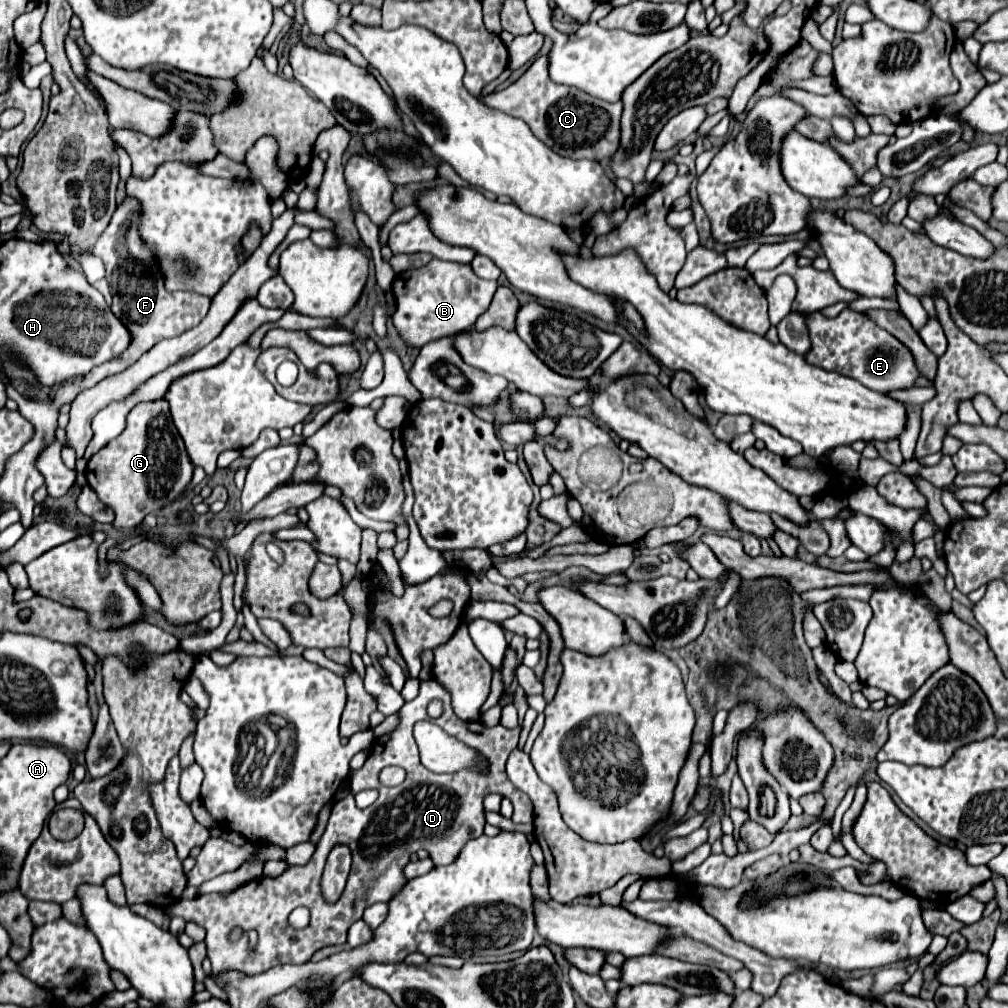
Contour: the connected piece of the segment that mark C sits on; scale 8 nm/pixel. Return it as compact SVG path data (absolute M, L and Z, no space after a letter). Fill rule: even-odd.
M540 56L532 62L532 66L508 88L490 94L490 98L482 98L490 108L506 112L514 118L522 118L536 138L540 138L548 148L556 154L580 160L608 160L608 154L614 154L618 148L618 130L620 130L620 114L622 102L610 104L598 100L574 86L556 84L548 74L548 56Z

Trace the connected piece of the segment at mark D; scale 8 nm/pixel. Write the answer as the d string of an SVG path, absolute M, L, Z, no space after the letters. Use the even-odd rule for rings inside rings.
M432 678L432 680L428 680L428 682L420 682L420 694L412 700L412 702L406 702L400 710L398 710L398 714L400 714L400 722L398 722L398 726L390 732L390 734L386 734L386 736L380 736L380 738L376 738L374 740L374 744L372 744L372 748L370 748L370 754L368 754L368 760L364 762L364 766L360 768L360 770L350 770L350 774L348 774L348 786L350 786L350 794L346 796L346 798L342 798L342 800L338 800L336 804L334 804L334 808L332 808L332 814L330 814L330 820L328 820L328 826L326 826L326 830L324 830L324 834L322 834L322 838L320 838L320 842L318 842L318 846L316 846L316 852L314 852L314 856L312 856L312 860L306 864L306 866L290 866L290 870L288 872L284 872L282 876L278 876L278 878L258 878L258 880L252 880L252 882L248 882L248 884L244 884L244 886L240 886L240 888L236 888L234 892L230 892L228 896L222 896L222 894L206 894L206 896L198 896L198 898L194 898L194 900L180 900L178 904L172 904L170 908L166 908L166 914L168 916L182 916L186 922L196 922L196 924L200 924L200 926L204 926L206 928L206 938L204 938L204 942L206 942L206 948L208 948L208 958L210 958L210 962L212 962L212 974L214 976L218 976L218 974L222 974L222 972L230 972L230 970L238 970L238 972L242 972L242 974L248 974L248 976L256 976L256 974L260 974L260 972L266 972L266 970L270 970L270 968L274 968L276 964L304 964L304 962L308 962L310 958L312 958L312 954L316 952L316 950L320 950L320 948L324 948L324 946L332 946L332 944L346 944L346 934L348 934L348 928L362 916L362 912L370 906L370 904L374 904L374 902L390 902L392 898L394 898L394 894L398 894L400 890L402 890L402 886L406 884L406 878L402 876L402 868L408 864L408 860L410 860L410 854L412 852L418 852L420 848L426 848L428 852L430 852L430 858L434 860L434 864L450 864L450 862L454 862L456 858L458 858L458 854L460 854L460 850L464 848L464 844L468 842L468 840L472 840L472 838L478 838L478 836L482 836L482 832L484 832L484 824L486 824L486 820L484 820L484 806L482 806L482 800L484 800L484 796L486 794L490 794L490 792L498 792L500 796L504 796L504 798L510 798L510 802L514 804L514 822L516 824L528 824L528 822L532 822L532 802L530 802L530 798L526 798L526 794L522 794L522 790L518 790L514 784L510 784L510 780L508 780L508 776L506 776L506 760L508 760L508 754L514 750L514 746L518 746L518 736L520 736L520 728L514 728L514 730L508 730L508 728L504 728L504 726L494 726L494 728L488 728L488 726L484 726L482 722L460 722L460 718L454 718L454 710L452 710L452 706L450 706L450 694L448 694L448 690L436 680L436 678ZM432 698L440 698L442 702L444 702L444 714L440 716L440 718L436 718L436 720L432 720L432 718L428 718L428 714L426 714L426 706L428 706L428 702L432 700ZM418 720L432 720L432 722L438 722L438 726L442 726L442 730L446 730L450 736L454 736L454 738L458 738L460 742L464 742L466 746L470 746L470 748L474 748L474 750L478 750L478 754L488 762L488 770L486 772L482 772L480 768L464 768L464 770L458 770L458 772L454 772L454 774L436 774L436 772L430 772L430 770L426 770L424 766L422 766L422 762L420 762L420 756L418 756L418 746L416 746L416 742L414 742L414 736L412 736L412 726L418 722ZM382 766L402 766L404 770L406 770L406 780L400 784L400 786L396 786L396 788L388 788L388 786L382 786L380 784L380 780L378 780L378 774L380 774L380 770L382 770ZM366 788L376 788L378 792L380 792L380 796L378 796L378 800L370 806L370 808L366 808L366 810L360 810L356 804L354 804L354 796L360 792L360 790L366 790ZM336 844L346 844L350 850L352 850L352 870L350 870L350 876L348 876L348 884L346 884L346 888L344 888L344 892L342 892L342 896L334 902L334 904L328 904L326 900L324 900L324 896L322 896L322 890L320 890L320 880L322 880L322 870L324 870L324 864L326 864L326 858L328 858L328 854L330 854L330 850L336 846ZM298 906L306 906L308 910L310 910L310 922L308 922L308 926L306 928L302 928L302 930L294 930L294 928L290 928L290 924L288 924L288 916L290 916L290 912L294 910L294 908L298 908ZM234 928L240 928L242 930L242 936L236 940L236 942L232 942L230 940L230 932L234 930ZM250 930L256 930L258 932L258 946L256 946L256 950L248 950L248 934L246 932L250 932Z

